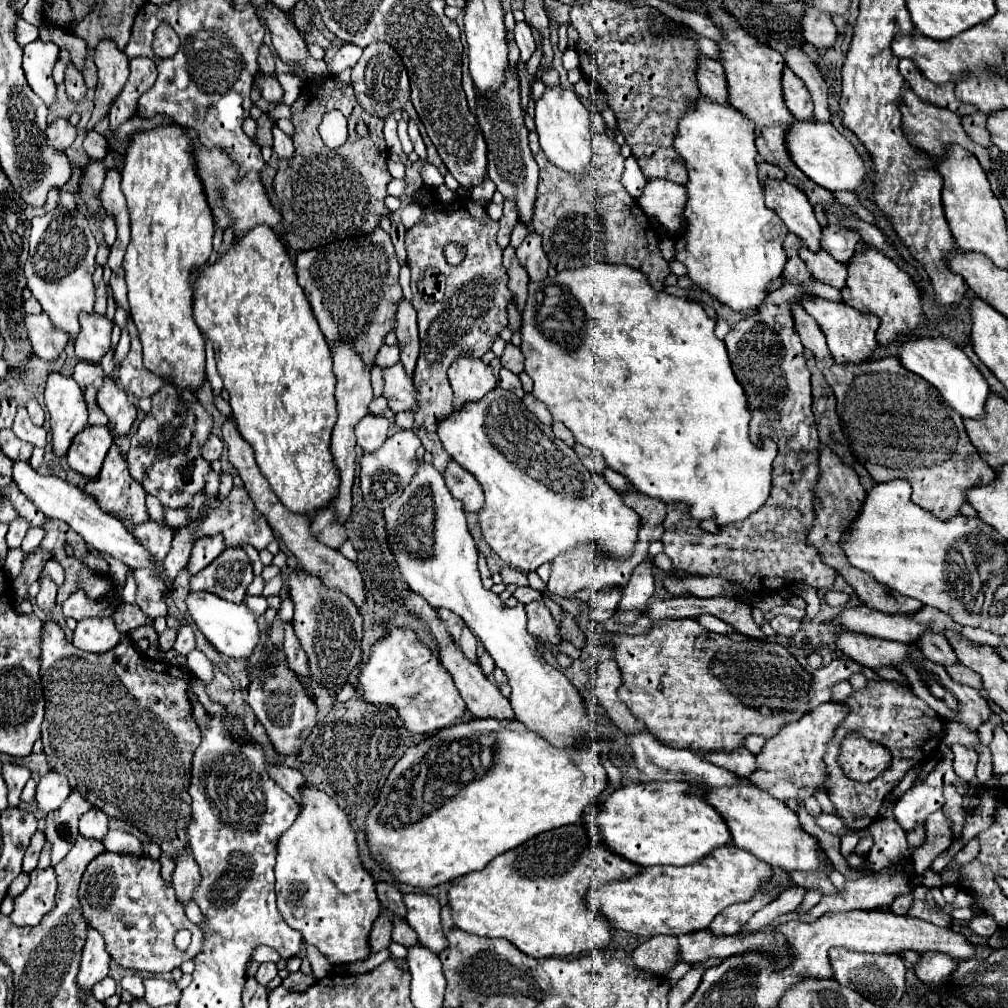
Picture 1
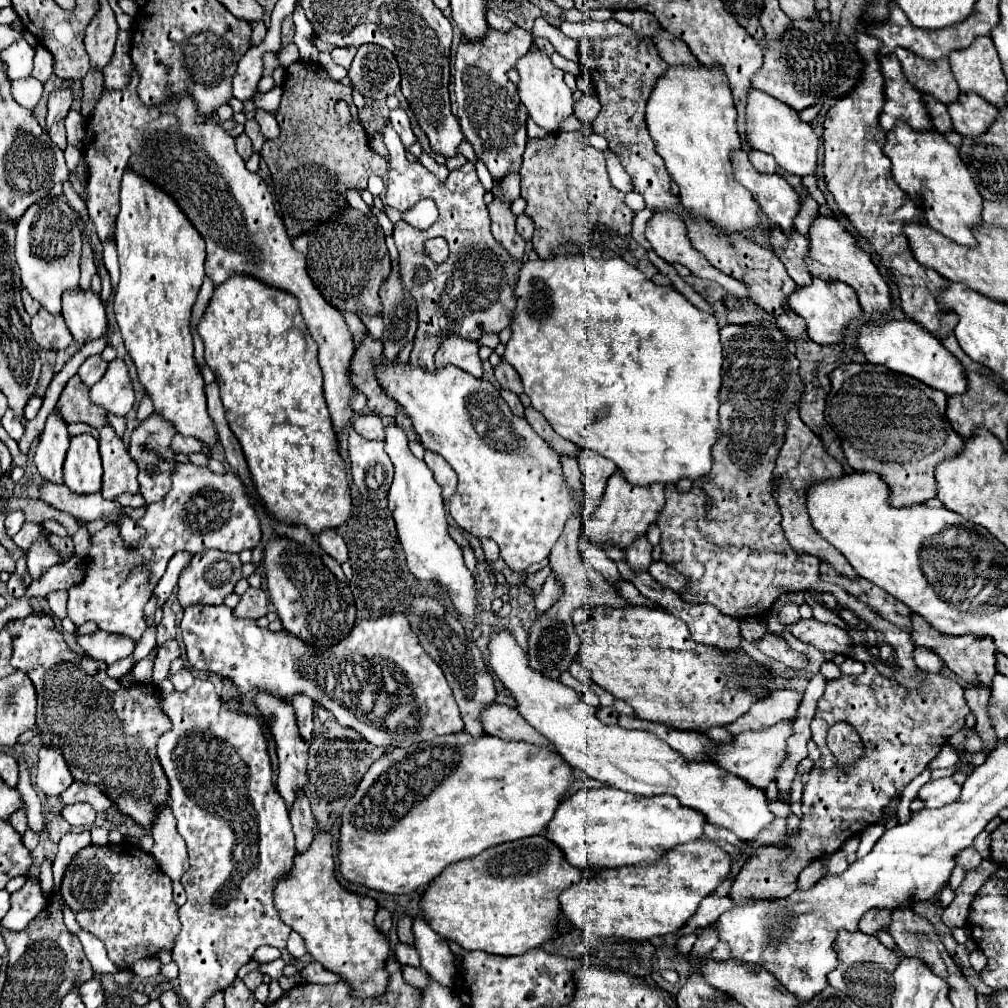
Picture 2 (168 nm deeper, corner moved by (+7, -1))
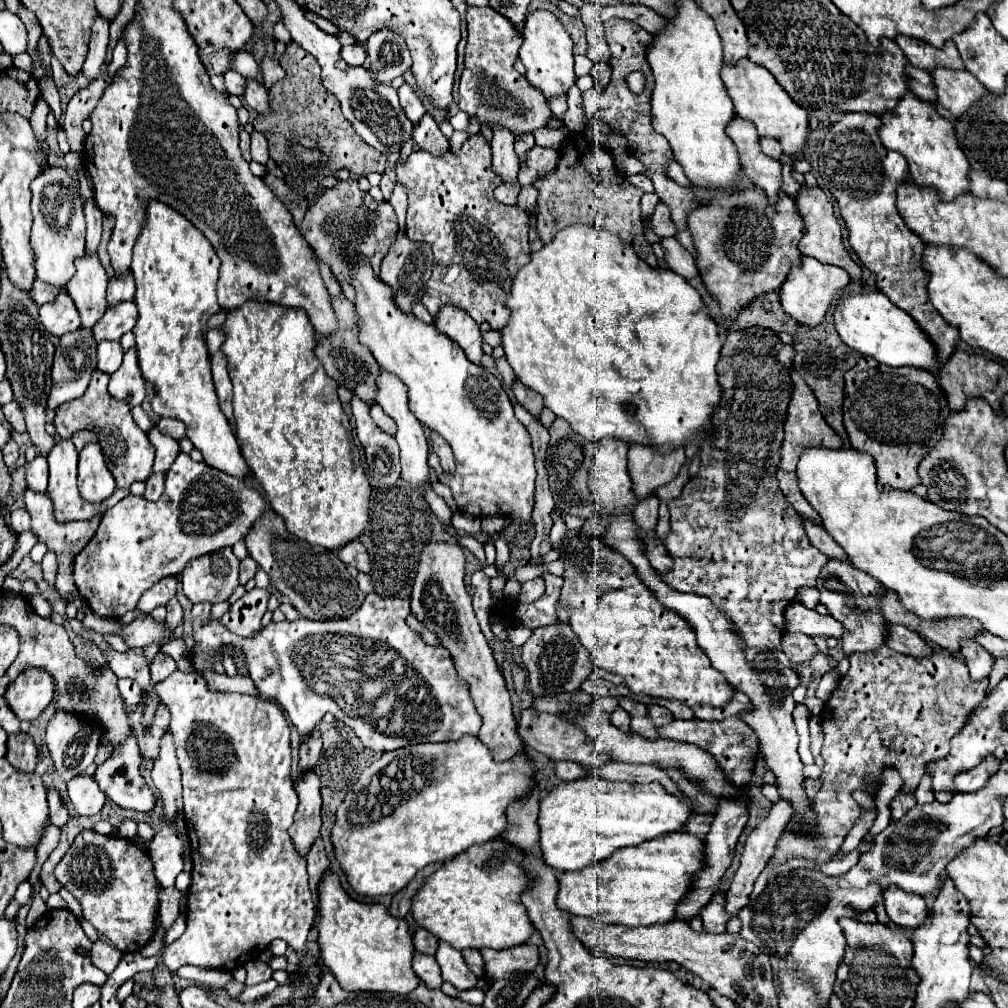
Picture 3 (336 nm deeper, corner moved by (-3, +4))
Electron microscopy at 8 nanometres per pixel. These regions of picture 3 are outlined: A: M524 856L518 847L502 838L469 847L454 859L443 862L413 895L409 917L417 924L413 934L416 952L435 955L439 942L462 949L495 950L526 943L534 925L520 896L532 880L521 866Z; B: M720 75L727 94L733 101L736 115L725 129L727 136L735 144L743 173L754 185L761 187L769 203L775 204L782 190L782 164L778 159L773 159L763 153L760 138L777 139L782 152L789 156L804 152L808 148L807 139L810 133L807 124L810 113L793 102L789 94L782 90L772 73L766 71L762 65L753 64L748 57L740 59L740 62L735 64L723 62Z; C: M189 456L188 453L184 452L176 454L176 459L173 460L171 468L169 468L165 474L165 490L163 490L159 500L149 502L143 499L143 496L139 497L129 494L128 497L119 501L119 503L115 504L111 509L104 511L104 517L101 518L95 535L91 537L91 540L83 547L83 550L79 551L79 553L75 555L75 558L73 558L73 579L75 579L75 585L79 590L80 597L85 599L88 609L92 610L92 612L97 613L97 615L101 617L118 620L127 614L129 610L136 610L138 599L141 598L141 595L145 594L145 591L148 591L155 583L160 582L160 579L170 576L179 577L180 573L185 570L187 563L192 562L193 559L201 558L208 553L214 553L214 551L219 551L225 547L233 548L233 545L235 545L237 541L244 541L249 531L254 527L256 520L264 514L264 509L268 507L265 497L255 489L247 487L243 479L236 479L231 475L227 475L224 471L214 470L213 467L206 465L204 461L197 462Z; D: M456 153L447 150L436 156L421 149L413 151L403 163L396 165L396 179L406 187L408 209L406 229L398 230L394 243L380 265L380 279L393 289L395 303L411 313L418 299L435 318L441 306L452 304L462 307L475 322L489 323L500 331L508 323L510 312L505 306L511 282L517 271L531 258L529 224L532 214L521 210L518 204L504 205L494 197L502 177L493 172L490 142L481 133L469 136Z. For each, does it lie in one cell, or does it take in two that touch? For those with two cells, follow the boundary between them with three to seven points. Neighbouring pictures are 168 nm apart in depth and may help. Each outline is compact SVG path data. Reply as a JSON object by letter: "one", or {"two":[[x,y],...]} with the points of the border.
{"A":{"two":[[417,927],[426,928],[440,941]]},"B":{"two":[[736,116],[750,121],[760,137]]},"C":"one","D":{"two":[[403,232],[416,242],[425,242],[431,250],[431,274],[426,281],[422,299]]}}

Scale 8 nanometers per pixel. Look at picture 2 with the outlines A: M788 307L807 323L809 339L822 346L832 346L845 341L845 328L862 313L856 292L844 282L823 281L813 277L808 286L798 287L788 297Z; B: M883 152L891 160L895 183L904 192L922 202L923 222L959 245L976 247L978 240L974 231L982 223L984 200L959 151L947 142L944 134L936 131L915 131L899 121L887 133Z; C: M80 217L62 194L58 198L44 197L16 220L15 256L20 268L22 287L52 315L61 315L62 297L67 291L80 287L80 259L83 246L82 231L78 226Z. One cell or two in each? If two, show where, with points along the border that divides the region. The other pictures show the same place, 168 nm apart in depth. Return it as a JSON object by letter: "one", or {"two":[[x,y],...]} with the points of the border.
{"A":"one","B":"one","C":"one"}

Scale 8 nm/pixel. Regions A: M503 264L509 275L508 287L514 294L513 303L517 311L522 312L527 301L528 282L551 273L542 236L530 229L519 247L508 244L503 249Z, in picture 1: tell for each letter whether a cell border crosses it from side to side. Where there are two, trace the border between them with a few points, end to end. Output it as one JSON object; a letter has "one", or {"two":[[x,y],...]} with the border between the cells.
{"A":{"two":[[516,248],[515,254],[518,262],[526,271],[530,280]]}}

